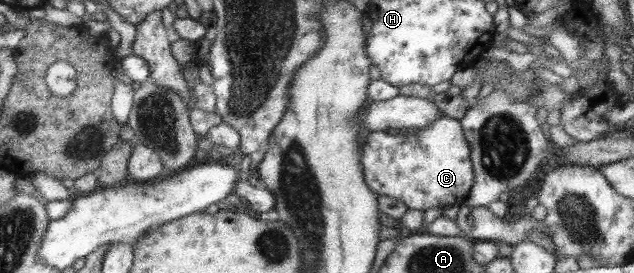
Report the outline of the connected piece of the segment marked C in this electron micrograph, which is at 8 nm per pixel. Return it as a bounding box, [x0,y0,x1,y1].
[360,115,472,211]

